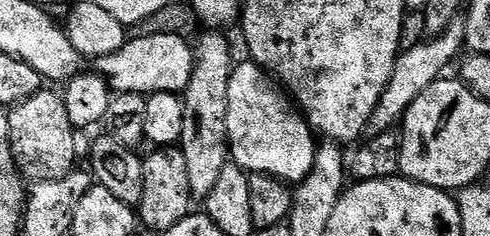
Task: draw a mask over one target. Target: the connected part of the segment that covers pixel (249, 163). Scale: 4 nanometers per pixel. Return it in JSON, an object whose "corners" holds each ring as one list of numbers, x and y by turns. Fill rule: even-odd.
{"corners":[[238,62,227,85,227,133,232,162,246,173,270,175,296,185,311,173,319,143,309,120,276,79,258,63]]}

